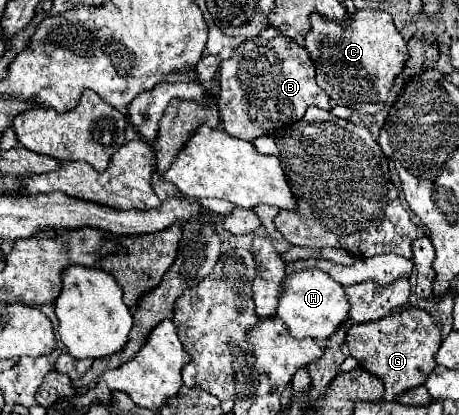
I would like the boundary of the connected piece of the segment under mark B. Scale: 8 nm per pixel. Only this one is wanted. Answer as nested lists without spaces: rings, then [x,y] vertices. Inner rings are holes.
[[[280,35],[270,41],[264,37],[254,37],[254,39],[244,41],[230,59],[222,61],[218,109],[220,109],[222,125],[232,137],[252,141],[262,135],[272,135],[278,131],[278,123],[280,123],[280,127],[288,127],[288,125],[300,121],[310,105],[316,105],[326,111],[332,109],[328,93],[316,85],[314,65],[310,61],[308,53],[304,51],[304,47],[288,45],[288,41],[284,41],[284,37],[280,37]]]

